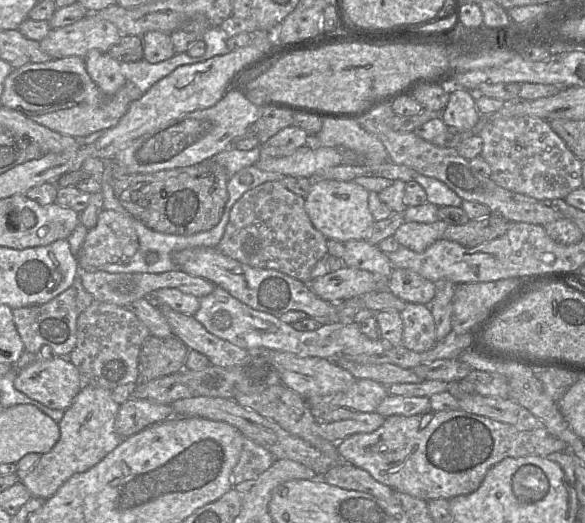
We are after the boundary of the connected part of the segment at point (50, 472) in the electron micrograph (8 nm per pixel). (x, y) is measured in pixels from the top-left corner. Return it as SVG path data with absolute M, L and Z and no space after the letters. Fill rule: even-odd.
M82 386L58 423L60 438L57 443L49 452L40 456L30 471L21 473L21 481L32 497L47 500L72 475L89 470L121 443L123 438L115 430L120 404L112 399L111 393L112 390L102 387Z

